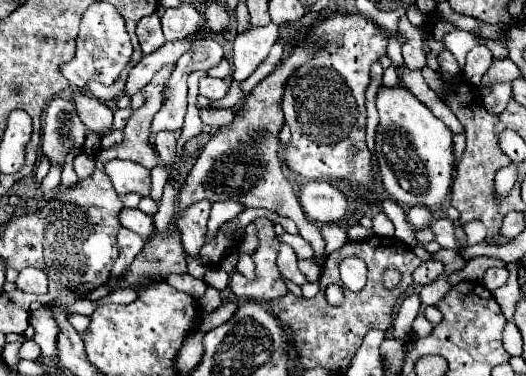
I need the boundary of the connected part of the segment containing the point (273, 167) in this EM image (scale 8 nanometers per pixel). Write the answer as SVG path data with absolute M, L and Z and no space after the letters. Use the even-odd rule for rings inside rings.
M308 43L306 47L296 47L294 51L288 53L288 57L276 67L272 75L262 79L252 93L246 95L244 107L236 113L234 123L216 135L208 139L204 149L200 151L196 163L192 165L180 195L178 195L178 207L174 217L188 209L192 203L198 203L202 199L210 201L238 201L244 207L264 207L264 209L274 209L276 213L290 217L296 225L300 235L312 245L314 253L320 255L324 251L324 237L320 229L306 219L302 213L302 207L298 203L294 187L284 179L280 157L278 157L278 133L284 123L282 115L282 87L286 79L294 73L294 67L300 67L314 51L320 51L318 43Z

